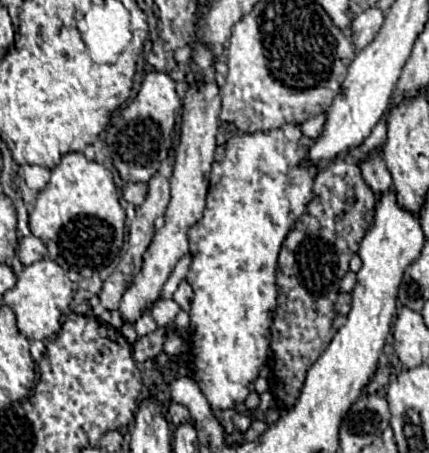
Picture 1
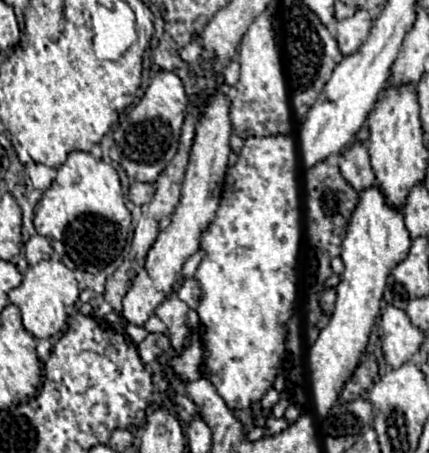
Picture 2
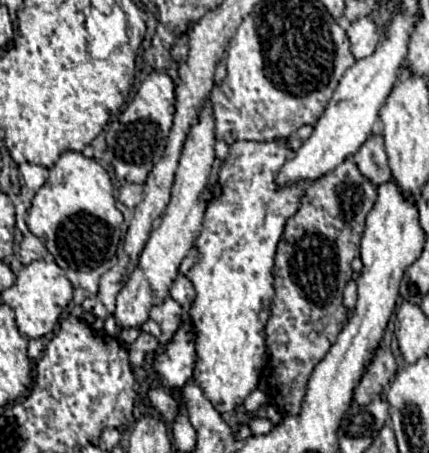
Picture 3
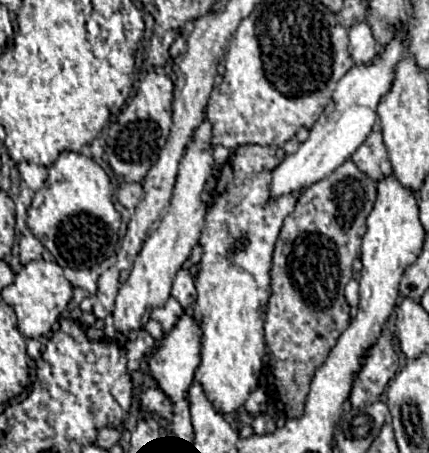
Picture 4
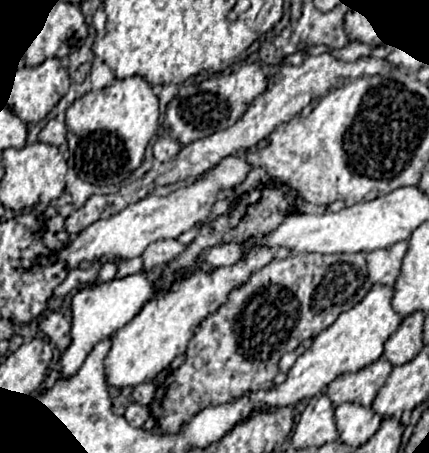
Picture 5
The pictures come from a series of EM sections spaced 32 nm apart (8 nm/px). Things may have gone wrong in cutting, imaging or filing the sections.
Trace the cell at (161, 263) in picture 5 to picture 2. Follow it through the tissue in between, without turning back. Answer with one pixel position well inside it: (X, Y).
(190, 292)

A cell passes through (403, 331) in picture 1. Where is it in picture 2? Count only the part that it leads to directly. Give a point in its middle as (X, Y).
(400, 339)

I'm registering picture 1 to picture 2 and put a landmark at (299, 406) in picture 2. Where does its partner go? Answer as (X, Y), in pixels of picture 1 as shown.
(280, 408)

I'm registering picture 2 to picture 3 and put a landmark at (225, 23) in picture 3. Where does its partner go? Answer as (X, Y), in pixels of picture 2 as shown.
(236, 22)

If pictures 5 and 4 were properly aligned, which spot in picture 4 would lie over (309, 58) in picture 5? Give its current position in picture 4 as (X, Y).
(189, 35)

